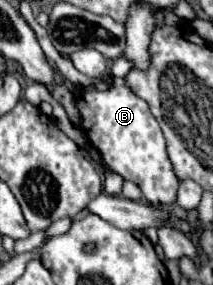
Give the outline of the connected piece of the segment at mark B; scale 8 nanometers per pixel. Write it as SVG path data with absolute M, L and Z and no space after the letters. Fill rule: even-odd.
M109 74L103 78L103 82L107 90L99 90L95 86L71 88L81 114L81 130L113 172L135 182L151 204L171 206L177 200L179 178L167 156L161 126L149 112L145 100L139 98L123 78Z

